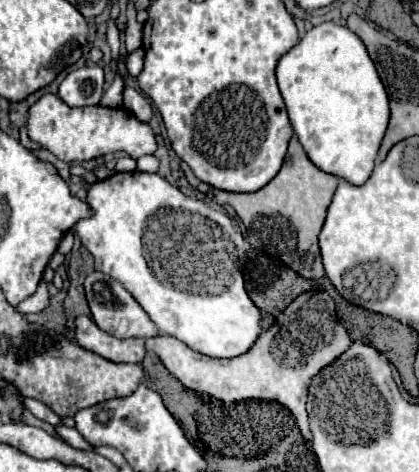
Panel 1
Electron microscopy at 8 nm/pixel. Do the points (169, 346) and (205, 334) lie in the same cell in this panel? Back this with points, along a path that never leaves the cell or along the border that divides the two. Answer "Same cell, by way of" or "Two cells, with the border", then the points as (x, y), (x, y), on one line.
Two cells, with the border (160, 334), (179, 338), (192, 350), (212, 358), (235, 358), (237, 355), (248, 351), (249, 347), (252, 347), (252, 344), (258, 339), (263, 330)

